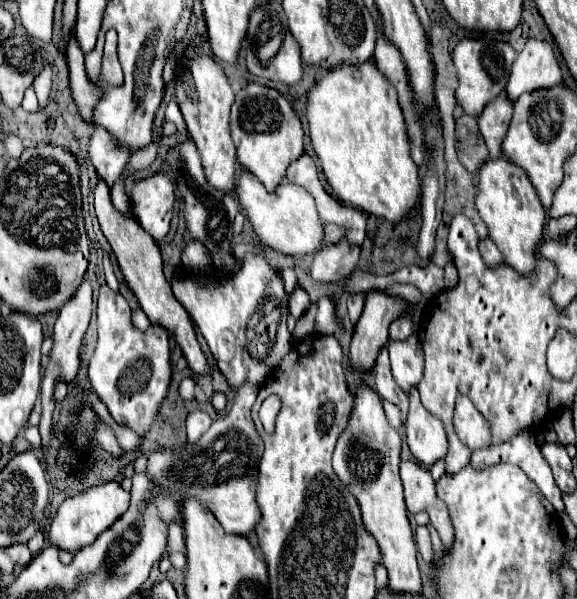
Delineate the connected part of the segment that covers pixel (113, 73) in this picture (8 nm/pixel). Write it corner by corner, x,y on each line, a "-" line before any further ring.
111,29
106,33
105,45
102,58
101,75
103,76
104,83
111,86
121,86
124,83
122,77
122,69
117,55
117,33

